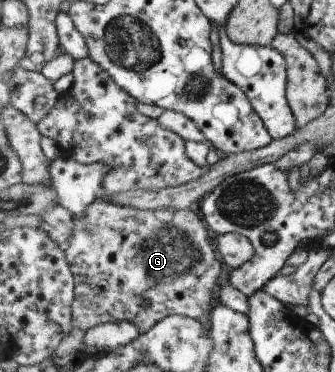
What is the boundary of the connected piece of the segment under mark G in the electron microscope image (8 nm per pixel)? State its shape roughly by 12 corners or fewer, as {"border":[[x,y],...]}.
{"border":[[99,197],[65,249],[73,328],[211,309],[195,207]]}

